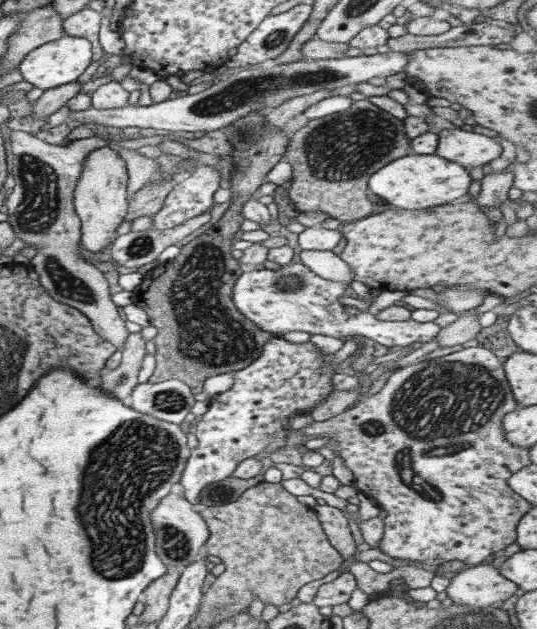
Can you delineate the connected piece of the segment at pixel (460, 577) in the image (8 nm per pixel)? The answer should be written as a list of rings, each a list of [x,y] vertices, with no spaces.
[[[490,564],[465,566],[457,571],[445,588],[454,604],[487,607],[510,598],[517,586]]]

